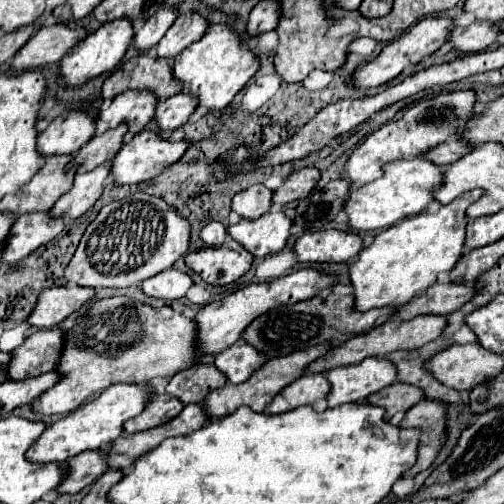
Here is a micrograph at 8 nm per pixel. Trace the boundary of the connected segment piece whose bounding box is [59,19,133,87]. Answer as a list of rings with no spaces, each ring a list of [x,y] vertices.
[[[117,19],[111,23],[103,23],[95,33],[87,35],[83,41],[79,41],[59,63],[63,85],[65,87],[79,87],[103,73],[113,71],[121,59],[125,57],[125,51],[129,49],[129,43],[133,39],[133,25],[129,21]]]

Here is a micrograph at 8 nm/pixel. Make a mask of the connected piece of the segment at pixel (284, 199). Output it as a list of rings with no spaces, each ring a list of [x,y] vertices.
[[[305,167],[305,169],[291,173],[287,181],[279,189],[275,189],[273,203],[285,205],[291,201],[305,199],[317,187],[319,179],[321,179],[321,171],[317,167]]]

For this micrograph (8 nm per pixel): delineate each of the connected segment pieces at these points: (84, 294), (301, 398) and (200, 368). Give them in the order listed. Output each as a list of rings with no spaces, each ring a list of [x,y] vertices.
[[[81,285],[51,287],[39,295],[37,307],[29,315],[29,323],[35,327],[55,327],[65,321],[71,313],[79,311],[81,305],[95,299],[93,289]]]
[[[309,373],[303,375],[301,379],[293,381],[291,385],[287,385],[277,397],[275,401],[267,407],[269,413],[285,413],[291,409],[297,409],[301,405],[313,405],[319,399],[327,397],[329,389],[329,381],[325,377],[325,373]]]
[[[203,363],[191,369],[179,371],[169,381],[165,391],[177,397],[179,401],[183,401],[185,405],[189,405],[189,403],[201,403],[203,397],[207,397],[207,393],[223,387],[225,383],[227,383],[227,377],[223,377],[223,373],[219,373],[219,369],[215,369],[213,363]]]

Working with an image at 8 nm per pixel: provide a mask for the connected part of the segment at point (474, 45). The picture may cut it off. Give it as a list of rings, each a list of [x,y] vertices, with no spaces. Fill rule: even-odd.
[[[477,21],[467,27],[453,27],[449,33],[449,43],[453,45],[455,51],[461,53],[477,53],[487,49],[491,43],[497,41],[499,37],[499,25],[497,23],[485,23]]]

